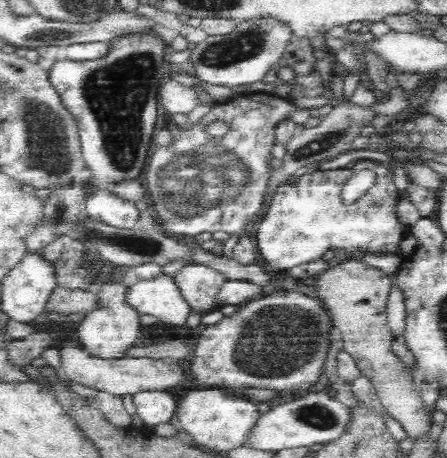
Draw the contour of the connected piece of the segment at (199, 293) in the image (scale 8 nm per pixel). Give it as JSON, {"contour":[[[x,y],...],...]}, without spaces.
{"contour":[[[190,260],[172,278],[191,311],[205,313],[219,309],[213,303],[226,279],[216,269]]]}

